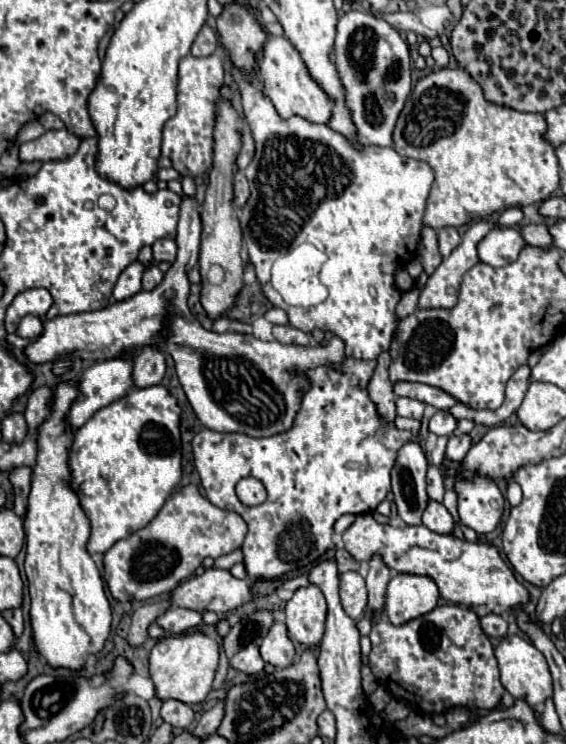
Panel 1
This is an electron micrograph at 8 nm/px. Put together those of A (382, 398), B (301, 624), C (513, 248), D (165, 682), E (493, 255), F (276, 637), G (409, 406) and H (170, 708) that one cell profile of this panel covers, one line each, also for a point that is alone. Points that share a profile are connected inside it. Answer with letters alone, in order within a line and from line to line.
A
B
C E
D
F
G
H

